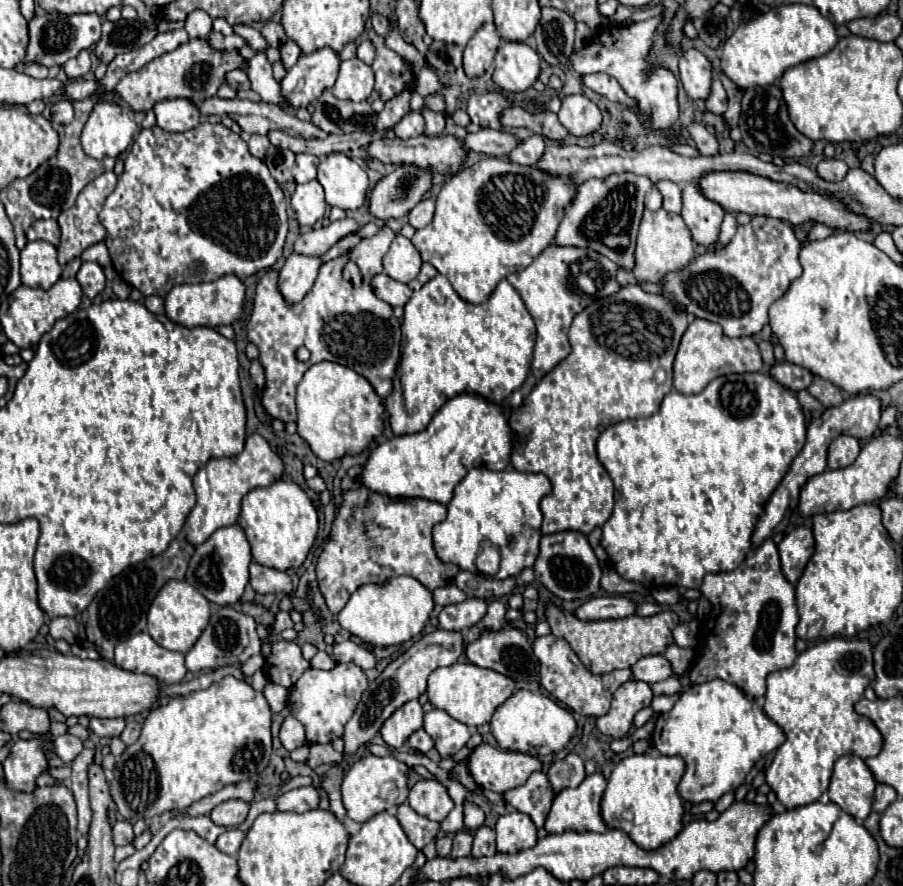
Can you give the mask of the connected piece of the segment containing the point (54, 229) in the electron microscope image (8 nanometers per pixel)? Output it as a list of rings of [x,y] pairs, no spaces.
[[[39,219],[27,231],[29,241],[39,241],[41,239],[41,241],[47,241],[47,243],[51,243],[55,247],[59,245],[59,237],[61,237],[61,233],[59,233],[59,225],[57,225],[55,219],[49,219],[49,221]]]

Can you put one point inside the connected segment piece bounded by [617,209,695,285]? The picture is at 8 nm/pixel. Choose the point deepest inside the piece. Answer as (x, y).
(664, 244)

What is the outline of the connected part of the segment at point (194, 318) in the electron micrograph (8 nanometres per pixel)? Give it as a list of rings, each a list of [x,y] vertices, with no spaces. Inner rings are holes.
[[[223,275],[209,283],[197,283],[197,285],[175,285],[167,297],[165,297],[165,315],[187,329],[191,327],[219,327],[219,325],[231,325],[237,321],[243,313],[243,301],[245,301],[245,283],[237,275]]]

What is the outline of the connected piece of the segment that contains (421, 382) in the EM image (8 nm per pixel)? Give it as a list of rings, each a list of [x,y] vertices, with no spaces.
[[[435,275],[407,301],[401,329],[405,337],[405,347],[401,353],[399,373],[405,397],[405,411],[415,423],[415,431],[425,429],[429,425],[433,415],[443,407],[445,399],[455,397],[459,393],[477,393],[489,401],[501,403],[505,397],[509,397],[523,385],[529,373],[531,353],[535,345],[535,323],[521,295],[507,279],[497,285],[497,289],[489,295],[485,303],[473,305],[463,301],[455,293],[445,275]]]

